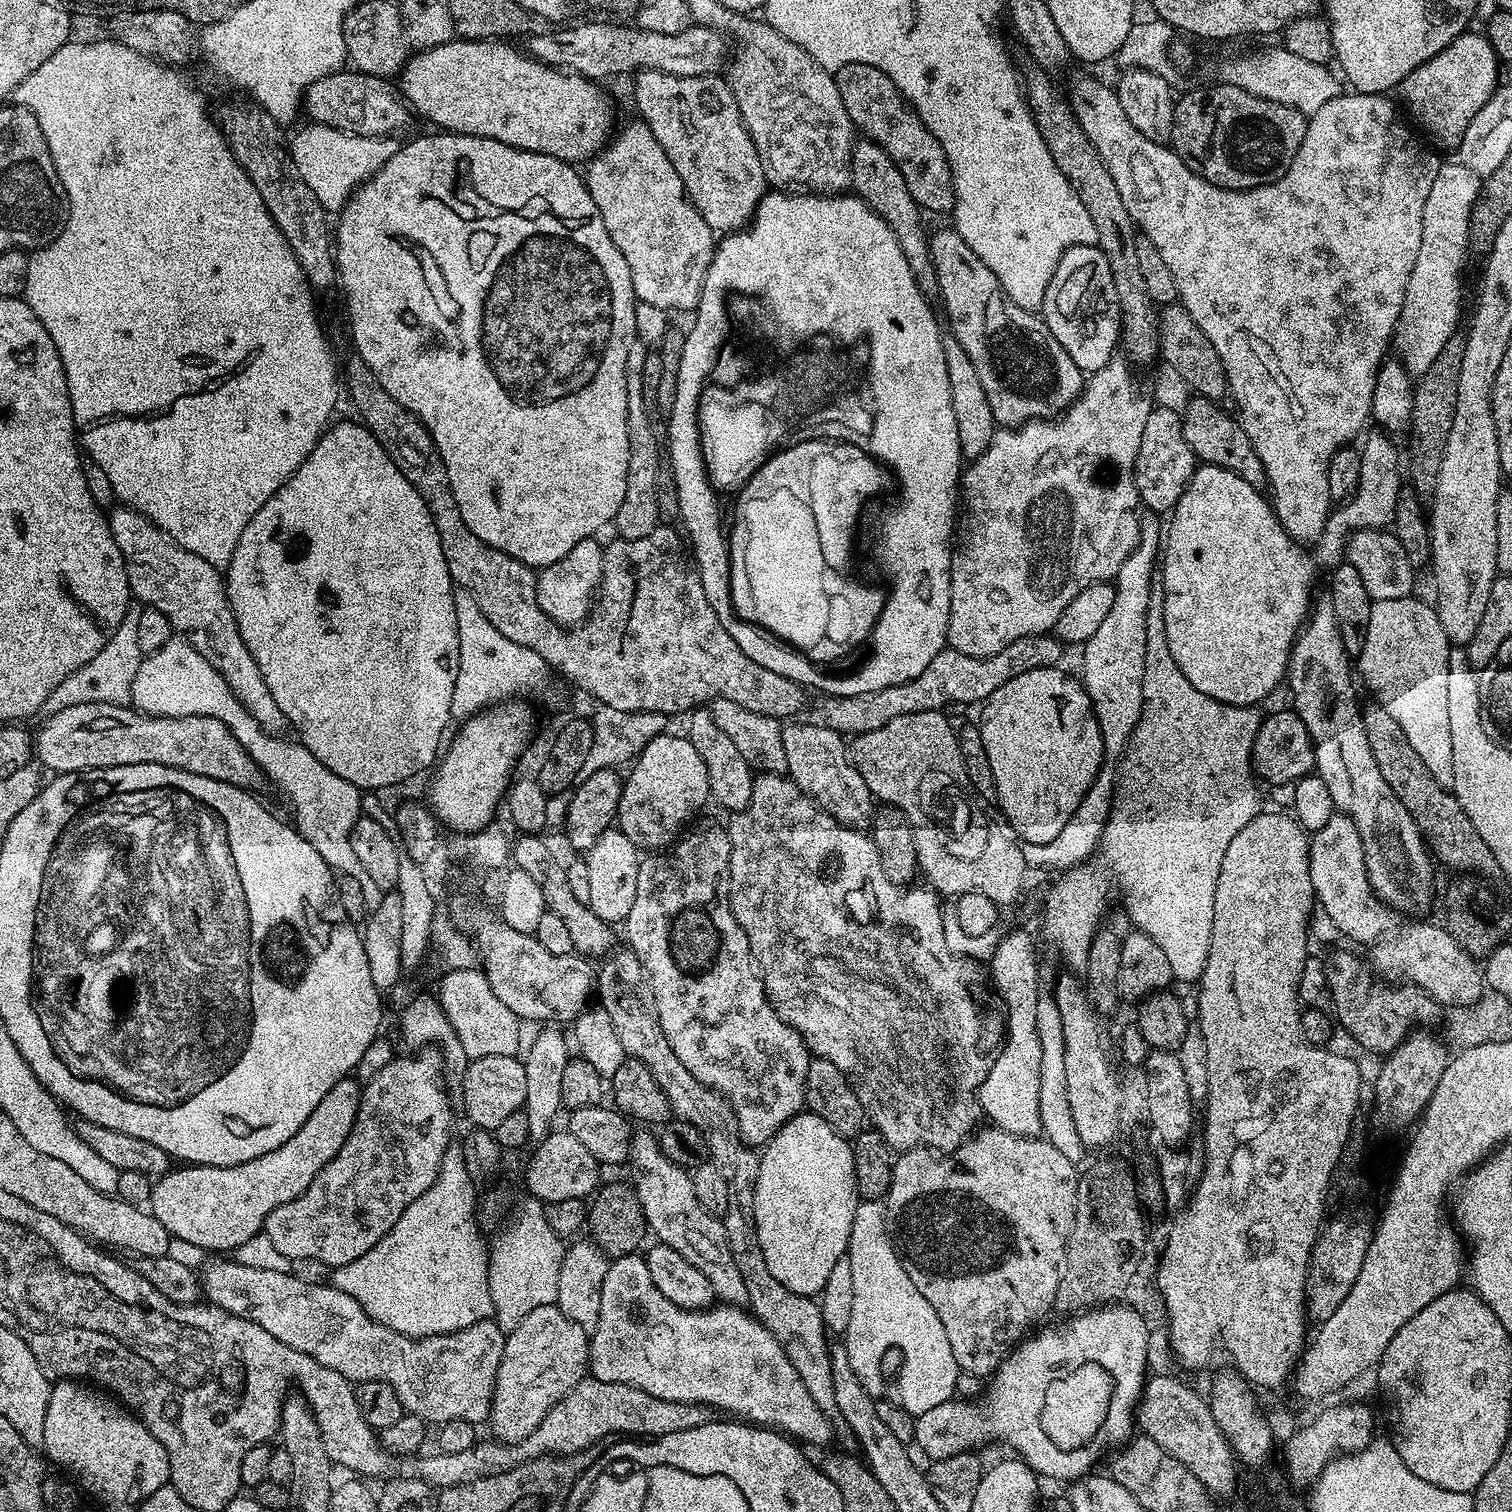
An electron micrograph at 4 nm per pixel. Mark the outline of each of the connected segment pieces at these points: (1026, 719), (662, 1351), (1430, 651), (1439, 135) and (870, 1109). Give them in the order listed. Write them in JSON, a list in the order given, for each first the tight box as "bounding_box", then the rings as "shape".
[{"bounding_box":[978,666,1106,844],"shape":[[[1060,666],[1035,668],[1034,670],[1026,670],[1026,674],[1018,674],[1018,678],[1010,678],[1010,682],[998,686],[998,690],[994,690],[994,694],[988,697],[983,705],[983,708],[985,707],[984,717],[978,720],[978,727],[982,734],[982,746],[986,746],[986,758],[990,758],[990,770],[994,770],[995,792],[998,798],[999,811],[1002,813],[1007,827],[1024,844],[1054,842],[1054,838],[1058,838],[1058,834],[1062,834],[1062,826],[1066,826],[1066,822],[1070,822],[1074,810],[1078,810],[1082,798],[1088,793],[1089,786],[1094,782],[1094,778],[1100,772],[1100,765],[1106,758],[1104,743],[1101,742],[1100,723],[1096,721],[1096,711],[1092,708],[1088,691],[1084,689],[1083,683],[1077,677],[1075,680],[1074,677],[1067,676],[1062,669],[1063,667]]]},{"bounding_box":[588,1255,832,1444],"shape":[[[643,1255],[615,1257],[604,1275],[602,1306],[590,1336],[588,1358],[591,1375],[602,1381],[630,1384],[663,1400],[738,1412],[745,1421],[760,1426],[778,1426],[781,1433],[794,1438],[798,1436],[810,1444],[826,1443],[832,1436],[829,1417],[816,1405],[814,1398],[810,1398],[780,1341],[743,1307],[731,1303],[721,1303],[720,1308],[716,1307],[697,1310],[674,1306],[674,1302],[670,1302],[670,1298],[666,1298],[666,1294],[662,1294],[654,1284],[648,1261]]]},{"bounding_box":[1357,596,1453,788],"shape":[[[1411,596],[1373,601],[1357,663],[1363,678],[1377,694],[1379,705],[1398,722],[1406,741],[1439,784],[1448,788],[1453,782],[1453,742],[1447,705],[1451,639],[1442,630],[1435,607],[1416,599]]]},{"bounding_box":[1400,30,1500,147],"shape":[[[1468,30],[1450,46],[1443,48],[1417,70],[1412,70],[1400,85],[1411,114],[1444,146],[1459,147],[1465,130],[1482,106],[1496,91],[1500,59],[1487,37]]]},{"bounding_box":[726,772,1006,1154],"shape":[[[764,772],[757,775],[752,782],[752,800],[748,807],[742,812],[735,813],[731,817],[732,821],[727,821],[726,827],[728,829],[728,838],[732,843],[732,853],[730,854],[730,862],[728,863],[728,904],[732,908],[734,918],[738,922],[738,926],[742,926],[742,930],[748,939],[748,948],[752,951],[752,959],[755,960],[757,969],[764,982],[764,992],[768,995],[768,1000],[774,1006],[776,1013],[787,1022],[795,1032],[799,1032],[801,1038],[804,1039],[804,1045],[808,1047],[809,1053],[813,1057],[829,1060],[834,1062],[834,1066],[838,1066],[838,1070],[842,1070],[842,1074],[847,1080],[852,1083],[852,1089],[858,1094],[858,1098],[862,1102],[867,1119],[874,1123],[875,1131],[882,1134],[882,1138],[888,1143],[889,1148],[893,1150],[911,1150],[914,1148],[927,1148],[935,1150],[940,1154],[951,1154],[973,1135],[974,1127],[972,1123],[976,1119],[981,1119],[982,1109],[980,1107],[980,1097],[978,1089],[982,1086],[982,1082],[990,1074],[992,1063],[996,1061],[996,1054],[998,1049],[1003,1045],[1006,1039],[1006,1020],[1003,1015],[995,1016],[992,1012],[987,1012],[986,1009],[980,1005],[980,1000],[976,995],[980,992],[980,983],[986,980],[986,972],[980,969],[980,964],[976,960],[967,960],[964,956],[959,956],[954,949],[948,945],[949,934],[946,928],[941,923],[941,915],[938,914],[933,904],[926,904],[925,898],[920,892],[910,894],[907,892],[907,887],[901,886],[897,881],[891,880],[886,874],[884,863],[880,860],[880,855],[876,849],[876,844],[872,840],[871,835],[865,834],[863,831],[848,828],[845,824],[839,824],[837,820],[832,817],[829,812],[824,812],[820,809],[820,805],[808,795],[803,792],[801,788],[796,785],[796,781],[784,774],[777,774],[775,772]]]}]

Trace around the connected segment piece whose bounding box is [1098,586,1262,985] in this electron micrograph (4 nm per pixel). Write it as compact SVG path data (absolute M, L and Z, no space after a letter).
M1160 586L1153 587L1150 594L1150 606L1146 610L1146 662L1142 670L1142 710L1138 722L1130 734L1128 745L1124 748L1124 754L1118 761L1112 802L1108 810L1108 821L1104 823L1104 829L1100 835L1098 857L1100 856L1101 866L1108 867L1112 871L1112 876L1116 879L1117 886L1120 887L1124 908L1128 911L1129 918L1132 919L1131 927L1145 932L1149 940L1158 942L1162 954L1166 954L1166 962L1170 962L1172 975L1177 981L1185 980L1186 983L1195 985L1200 979L1210 950L1210 934L1214 922L1214 886L1218 886L1222 857L1226 855L1234 834L1238 834L1238 830L1242 830L1242 826L1246 826L1246 822L1254 819L1262 808L1260 796L1256 793L1257 781L1250 775L1252 746L1260 729L1261 719L1262 712L1259 707L1218 702L1213 696L1202 694L1202 690L1195 688L1190 682L1190 678L1186 678L1186 674L1182 674L1182 670L1178 670L1178 662L1174 662L1174 654L1170 654L1170 642L1166 642L1164 589Z

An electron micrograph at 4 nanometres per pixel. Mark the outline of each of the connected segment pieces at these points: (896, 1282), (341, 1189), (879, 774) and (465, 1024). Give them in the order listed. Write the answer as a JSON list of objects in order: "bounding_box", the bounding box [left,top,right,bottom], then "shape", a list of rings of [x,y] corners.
[{"bounding_box":[842,1200,962,1416],"shape":[[[860,1200],[852,1209],[852,1225],[850,1238],[846,1241],[846,1259],[850,1266],[851,1285],[853,1287],[853,1305],[850,1309],[849,1326],[842,1333],[843,1351],[853,1368],[858,1383],[875,1398],[885,1395],[884,1392],[884,1355],[888,1348],[896,1347],[904,1361],[900,1364],[900,1373],[896,1376],[896,1392],[900,1395],[898,1404],[912,1416],[921,1416],[926,1410],[934,1410],[934,1406],[942,1406],[942,1402],[953,1399],[957,1395],[956,1379],[962,1376],[954,1358],[954,1350],[950,1350],[950,1338],[946,1338],[946,1330],[938,1314],[934,1314],[934,1306],[926,1302],[922,1290],[914,1286],[910,1274],[900,1261],[900,1253],[892,1245],[886,1222],[885,1201]]]},{"bounding_box":[263,1051,452,1268],"shape":[[[435,1051],[433,1053],[428,1052],[425,1056],[404,1056],[402,1058],[400,1056],[391,1060],[388,1065],[383,1066],[382,1070],[374,1074],[372,1080],[363,1085],[353,1129],[350,1130],[349,1136],[345,1139],[345,1144],[338,1150],[337,1156],[310,1182],[309,1188],[302,1195],[270,1210],[266,1218],[263,1232],[274,1241],[275,1248],[281,1254],[288,1256],[289,1261],[296,1262],[296,1260],[306,1260],[312,1257],[321,1260],[324,1264],[332,1265],[332,1268],[339,1268],[362,1258],[362,1254],[366,1254],[366,1250],[373,1248],[391,1230],[394,1222],[398,1222],[398,1218],[402,1218],[402,1210],[406,1210],[406,1206],[410,1206],[410,1202],[414,1202],[414,1198],[418,1198],[422,1194],[426,1194],[426,1190],[430,1190],[430,1186],[436,1181],[444,1152],[450,1146],[448,1130],[452,1126],[452,1108],[448,1105],[450,1093],[446,1087],[445,1077],[441,1072],[442,1064]]]},{"bounding_box":[853,710,964,804],"shape":[[[940,710],[902,714],[878,730],[863,732],[853,739],[853,764],[862,774],[863,781],[870,787],[874,798],[882,794],[896,802],[918,804],[918,800],[924,798],[924,778],[964,778],[964,760],[958,760],[961,756],[959,737],[944,715],[946,714]]]},{"bounding_box":[436,966,521,1058],"shape":[[[474,966],[449,969],[445,973],[436,995],[468,1058],[516,1056],[519,1053],[521,1021],[494,995],[485,973]]]}]

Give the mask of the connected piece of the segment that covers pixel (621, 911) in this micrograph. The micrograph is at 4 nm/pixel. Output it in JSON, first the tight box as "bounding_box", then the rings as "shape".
{"bounding_box":[584,826,641,926],"shape":[[[609,826],[587,849],[588,861],[584,864],[584,876],[588,879],[586,903],[598,914],[598,918],[616,926],[627,921],[630,909],[634,906],[634,894],[638,891],[638,870],[641,857],[636,850],[636,842],[627,831]]]}

